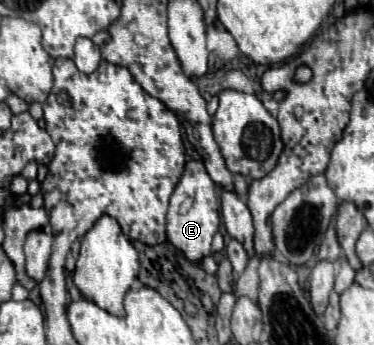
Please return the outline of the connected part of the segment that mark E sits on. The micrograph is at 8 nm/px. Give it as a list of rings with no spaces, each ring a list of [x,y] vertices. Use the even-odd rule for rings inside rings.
[[[187,161],[181,181],[177,183],[169,211],[167,211],[167,239],[173,247],[177,247],[187,261],[201,263],[203,257],[211,255],[211,241],[215,231],[219,229],[219,193],[217,185],[205,171],[205,165],[201,161]],[[187,201],[191,201],[191,207],[187,209]]]

